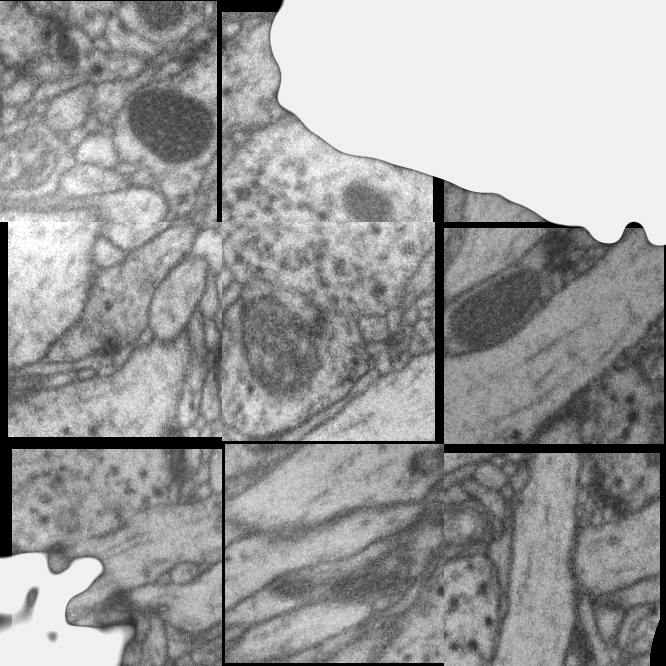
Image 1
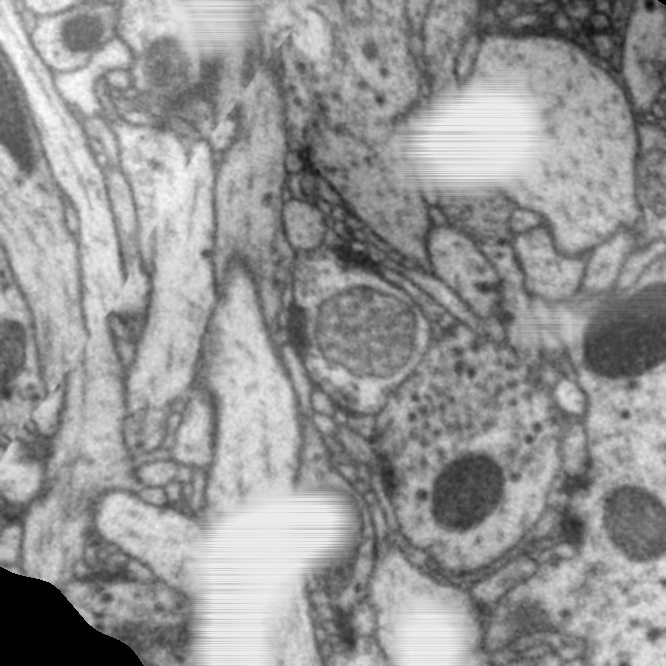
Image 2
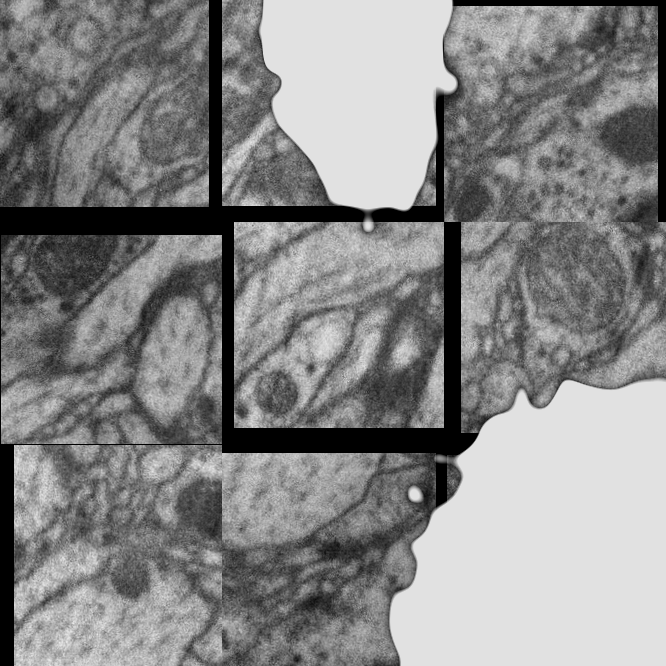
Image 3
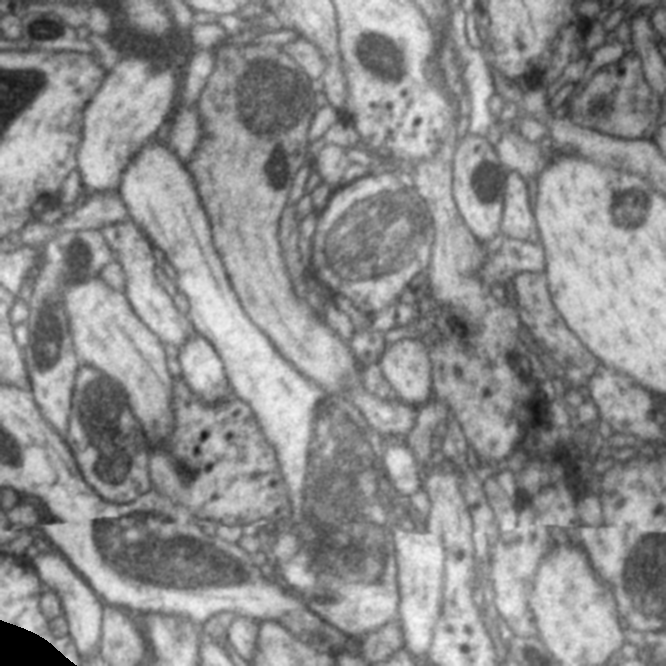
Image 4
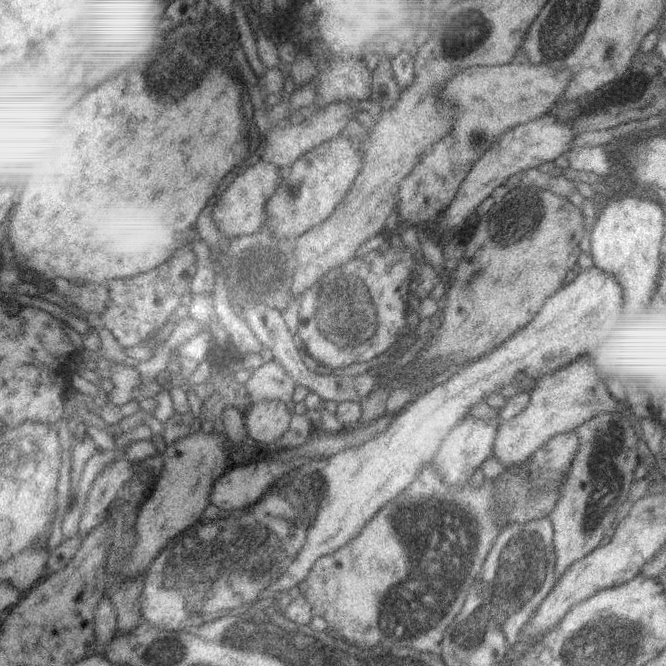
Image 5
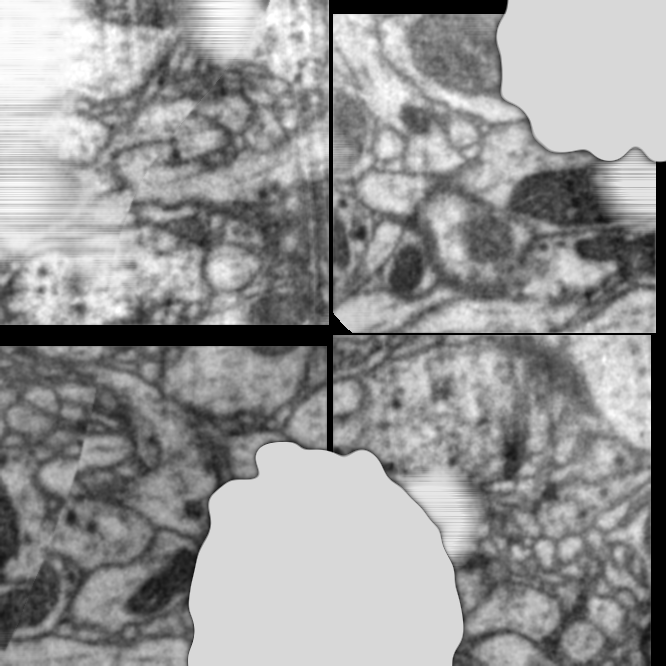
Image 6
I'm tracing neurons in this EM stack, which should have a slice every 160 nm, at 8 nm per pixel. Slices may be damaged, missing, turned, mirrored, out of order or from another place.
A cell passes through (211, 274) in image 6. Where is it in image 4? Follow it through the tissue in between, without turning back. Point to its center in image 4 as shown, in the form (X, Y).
(309, 15)

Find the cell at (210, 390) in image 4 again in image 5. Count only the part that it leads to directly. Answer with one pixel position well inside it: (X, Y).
(470, 443)

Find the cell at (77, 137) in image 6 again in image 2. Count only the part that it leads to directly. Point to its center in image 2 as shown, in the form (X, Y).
(554, 277)

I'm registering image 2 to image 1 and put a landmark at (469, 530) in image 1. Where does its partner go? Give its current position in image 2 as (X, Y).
(134, 430)

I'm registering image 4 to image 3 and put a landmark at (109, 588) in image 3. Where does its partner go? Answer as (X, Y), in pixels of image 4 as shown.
(647, 231)

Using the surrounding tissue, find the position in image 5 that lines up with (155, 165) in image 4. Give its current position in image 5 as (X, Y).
(577, 312)

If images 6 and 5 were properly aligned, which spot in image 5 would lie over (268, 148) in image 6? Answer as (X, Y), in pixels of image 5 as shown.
(419, 109)

